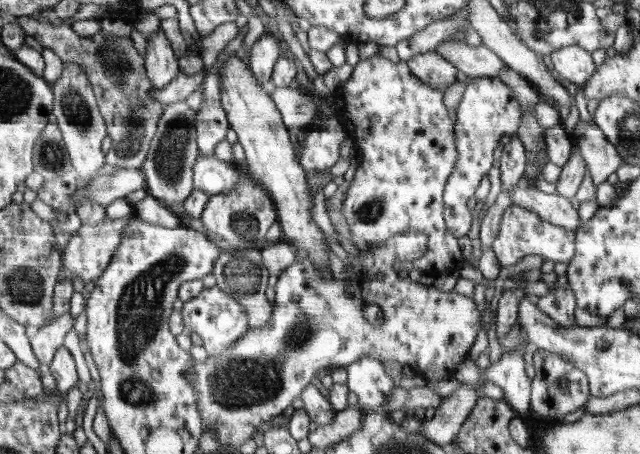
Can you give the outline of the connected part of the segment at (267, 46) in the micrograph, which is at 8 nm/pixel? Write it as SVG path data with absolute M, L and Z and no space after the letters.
M264 33L253 43L251 47L250 62L248 67L254 72L254 77L262 85L268 83L272 78L274 65L281 54L280 47L272 34Z

